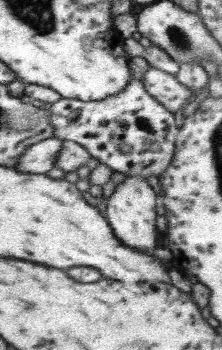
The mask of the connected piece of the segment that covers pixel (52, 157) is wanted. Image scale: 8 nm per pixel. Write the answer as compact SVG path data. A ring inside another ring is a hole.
M51 137L27 149L16 168L24 173L47 174L57 167L65 141Z

